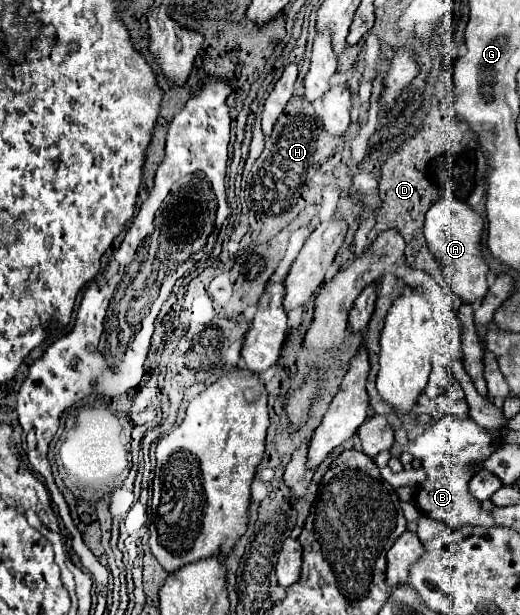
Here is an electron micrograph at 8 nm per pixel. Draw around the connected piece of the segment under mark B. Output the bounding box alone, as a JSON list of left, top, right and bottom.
[405,415,497,527]

